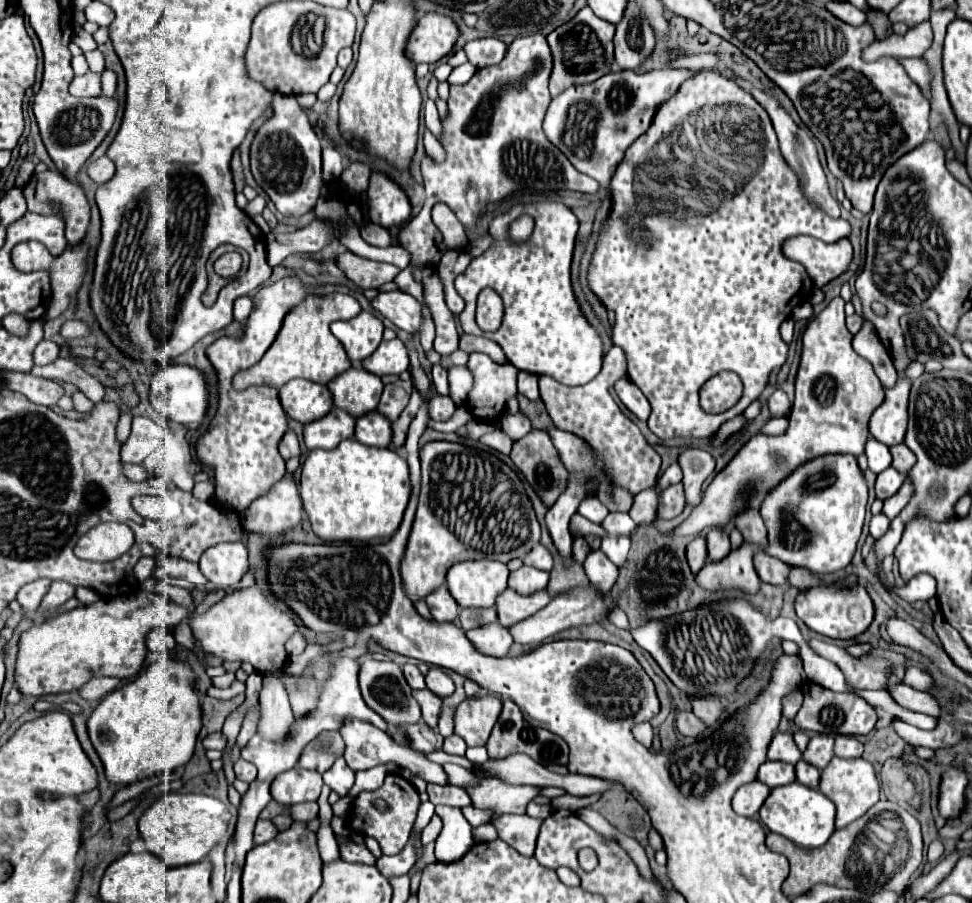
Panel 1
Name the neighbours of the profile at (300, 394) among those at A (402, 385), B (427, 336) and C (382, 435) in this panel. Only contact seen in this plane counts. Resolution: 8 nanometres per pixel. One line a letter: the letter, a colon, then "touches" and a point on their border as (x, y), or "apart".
A: apart
B: apart
C: apart

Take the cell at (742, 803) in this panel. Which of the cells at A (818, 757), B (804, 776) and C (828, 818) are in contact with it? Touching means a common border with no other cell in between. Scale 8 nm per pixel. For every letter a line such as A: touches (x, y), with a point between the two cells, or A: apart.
A: apart
B: apart
C: touches (763, 803)

